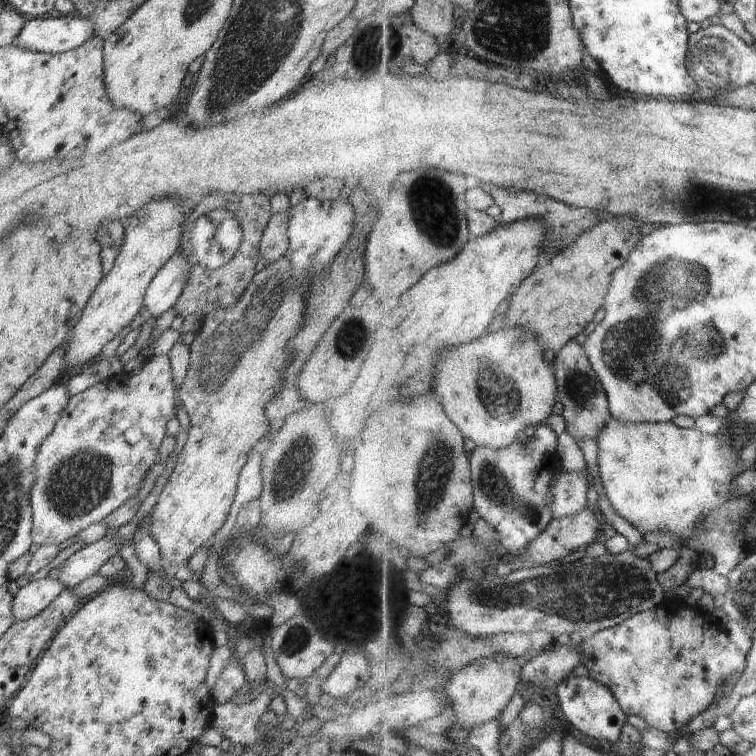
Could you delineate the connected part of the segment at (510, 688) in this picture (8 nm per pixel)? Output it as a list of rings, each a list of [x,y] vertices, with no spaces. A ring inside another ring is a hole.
[[[496,654],[492,658],[478,660],[472,666],[460,670],[458,674],[453,674],[448,685],[458,716],[456,725],[471,733],[476,727],[486,727],[492,720],[500,719],[516,691],[521,690],[523,668],[524,662],[514,654]]]

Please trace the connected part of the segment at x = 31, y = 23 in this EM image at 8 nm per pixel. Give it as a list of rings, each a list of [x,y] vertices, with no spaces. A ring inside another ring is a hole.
[[[80,15],[56,18],[34,17],[24,24],[13,45],[32,52],[65,53],[94,36],[94,24]]]

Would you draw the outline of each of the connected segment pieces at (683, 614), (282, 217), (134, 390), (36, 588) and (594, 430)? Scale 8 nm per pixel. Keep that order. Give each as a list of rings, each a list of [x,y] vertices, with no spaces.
[[[683,599],[665,601],[657,608],[633,615],[617,627],[585,634],[584,665],[589,668],[590,677],[613,690],[632,720],[642,716],[650,727],[674,734],[715,703],[722,682],[746,672],[748,653],[732,642],[726,631],[716,618],[706,616],[697,606],[688,606]]]
[[[290,207],[281,213],[273,213],[267,222],[264,234],[262,235],[259,249],[260,257],[266,264],[276,262],[288,252],[288,223],[290,220]]]
[[[167,354],[148,358],[138,374],[122,372],[100,381],[84,392],[72,395],[62,410],[50,436],[40,444],[34,458],[34,486],[30,490],[32,538],[38,546],[69,541],[90,524],[103,520],[126,500],[137,496],[144,479],[156,465],[160,444],[166,437],[166,424],[177,418],[179,388],[174,384]]]
[[[44,577],[26,583],[23,587],[14,588],[12,612],[16,621],[28,620],[40,615],[58,598],[66,586],[59,579]]]
[[[576,340],[570,341],[564,349],[557,352],[555,366],[557,367],[560,401],[564,405],[566,432],[572,434],[576,440],[598,439],[601,431],[606,429],[608,422],[613,418],[613,414],[609,394],[598,372],[592,366],[585,346],[578,344]]]

